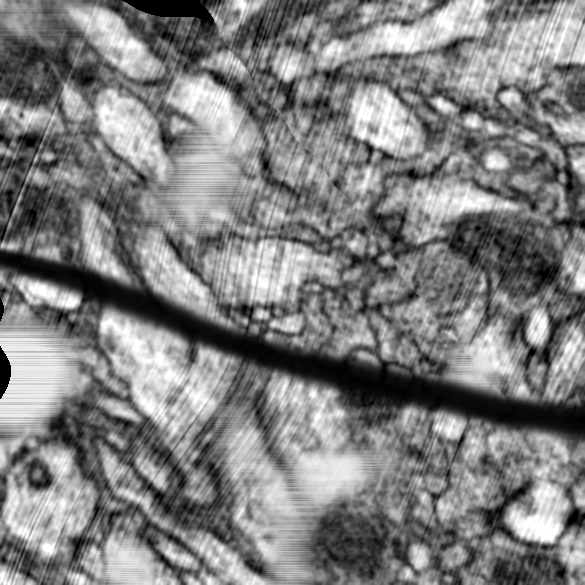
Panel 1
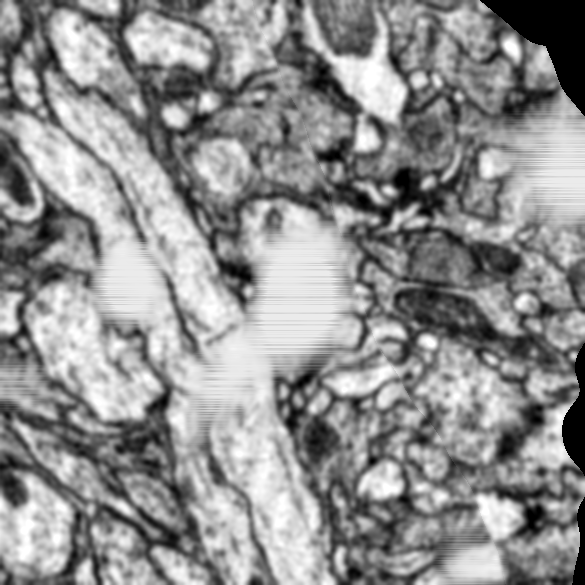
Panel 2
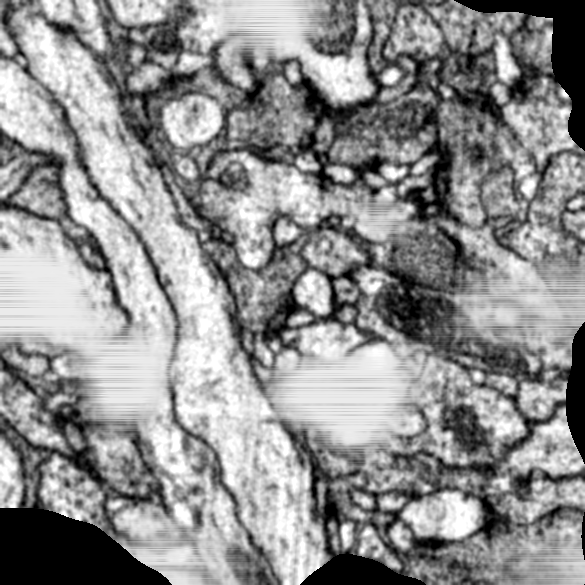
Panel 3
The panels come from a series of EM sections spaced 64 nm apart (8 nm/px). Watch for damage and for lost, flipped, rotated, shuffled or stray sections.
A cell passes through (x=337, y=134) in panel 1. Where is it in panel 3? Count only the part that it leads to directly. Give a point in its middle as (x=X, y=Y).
(x=281, y=114)

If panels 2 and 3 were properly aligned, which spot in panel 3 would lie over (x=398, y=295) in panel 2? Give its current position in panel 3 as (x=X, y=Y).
(x=380, y=297)

